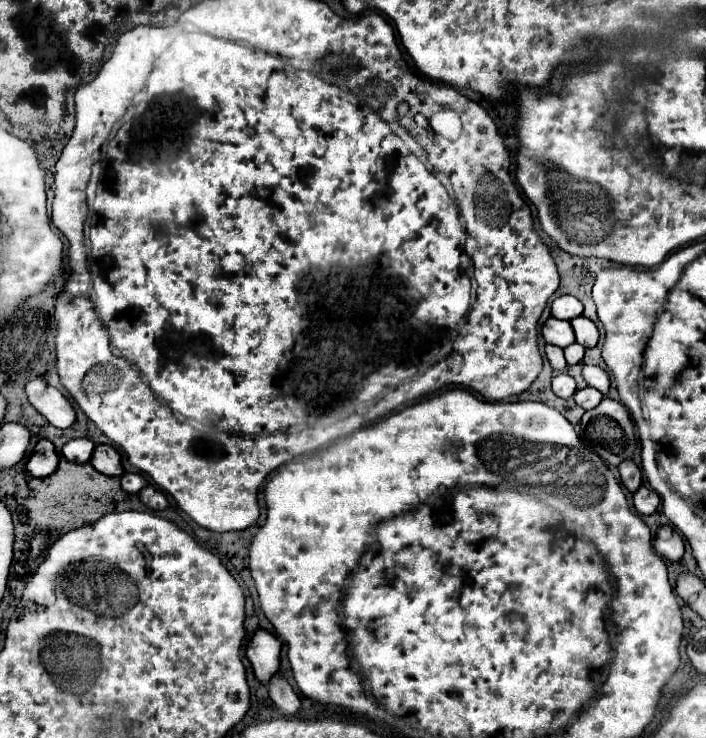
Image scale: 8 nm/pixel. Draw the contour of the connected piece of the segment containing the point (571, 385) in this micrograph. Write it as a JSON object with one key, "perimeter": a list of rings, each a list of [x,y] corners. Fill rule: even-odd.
{"perimeter":[[[561,372],[561,374],[557,374],[553,378],[553,392],[559,398],[569,398],[569,396],[575,394],[575,390],[577,390],[577,384],[575,384],[575,380],[569,374],[563,374]]]}

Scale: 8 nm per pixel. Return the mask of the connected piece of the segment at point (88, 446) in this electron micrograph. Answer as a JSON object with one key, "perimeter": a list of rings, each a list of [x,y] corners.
{"perimeter":[[[77,438],[77,440],[69,440],[63,446],[63,456],[73,462],[73,464],[85,464],[91,460],[91,452],[93,452],[95,444],[87,438]]]}

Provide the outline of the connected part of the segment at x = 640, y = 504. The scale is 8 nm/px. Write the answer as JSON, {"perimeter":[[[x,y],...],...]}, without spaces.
{"perimeter":[[[641,486],[635,494],[633,494],[633,506],[635,506],[635,510],[639,512],[639,514],[653,514],[655,510],[657,510],[657,506],[659,506],[659,494],[657,492],[653,492],[653,490],[649,490],[649,488],[645,488],[645,486]]]}

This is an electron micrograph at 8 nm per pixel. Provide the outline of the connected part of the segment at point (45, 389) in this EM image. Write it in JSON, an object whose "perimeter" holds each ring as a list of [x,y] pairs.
{"perimeter":[[[35,378],[27,382],[25,394],[29,404],[45,416],[53,426],[57,428],[69,428],[75,422],[75,410],[69,404],[69,400],[53,386],[49,386],[45,380]]]}

